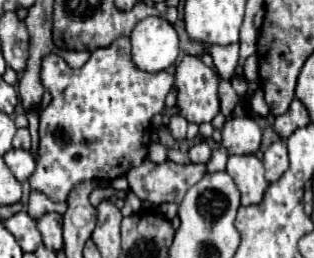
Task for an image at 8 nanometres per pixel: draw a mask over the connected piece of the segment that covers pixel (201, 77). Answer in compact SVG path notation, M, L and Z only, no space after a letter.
M185 55L175 71L175 91L179 115L189 123L211 123L219 107L219 73L207 67L199 57Z

